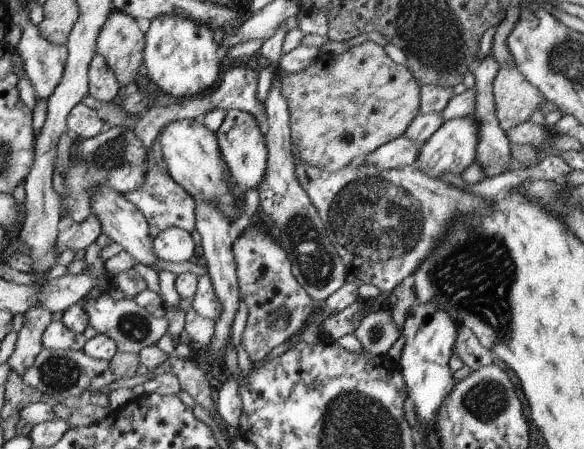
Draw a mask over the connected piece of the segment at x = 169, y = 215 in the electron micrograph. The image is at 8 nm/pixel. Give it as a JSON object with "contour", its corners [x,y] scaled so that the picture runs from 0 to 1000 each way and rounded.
{"contour":[[[259,345],[250,361],[250,396],[245,412],[211,434],[245,477],[253,501],[269,506],[272,514],[296,503],[318,517],[327,517],[332,510],[332,461],[336,452],[289,390],[283,390],[269,376]]]}

